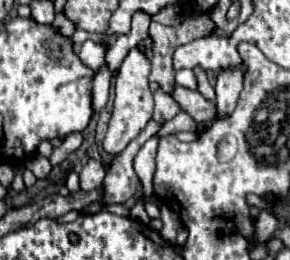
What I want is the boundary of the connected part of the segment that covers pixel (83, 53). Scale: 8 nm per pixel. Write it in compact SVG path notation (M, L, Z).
M86 41L80 49L80 59L84 61L86 67L92 71L98 71L106 61L104 55L108 51L108 43L96 43L96 41Z

